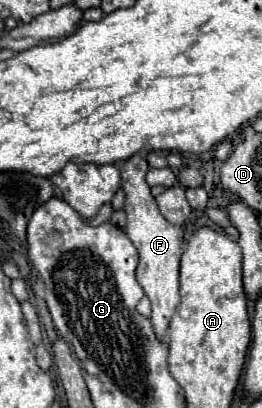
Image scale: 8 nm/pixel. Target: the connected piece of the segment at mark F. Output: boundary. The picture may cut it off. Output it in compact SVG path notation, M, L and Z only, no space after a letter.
M134 154L132 158L120 162L120 172L122 172L122 188L126 192L124 210L128 214L124 232L138 250L140 260L138 260L138 268L136 268L136 280L152 304L150 322L154 326L156 338L162 340L166 336L170 318L176 312L176 306L180 302L178 268L180 268L184 230L178 226L170 226L170 222L166 222L166 218L162 218L162 214L158 214L158 206L154 206L150 186L146 184L148 162L140 154Z

